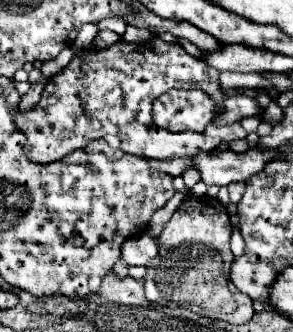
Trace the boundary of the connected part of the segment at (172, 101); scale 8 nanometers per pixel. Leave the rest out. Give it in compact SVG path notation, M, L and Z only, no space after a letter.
M197 90L165 92L153 102L153 122L169 132L203 132L215 112L213 100Z

